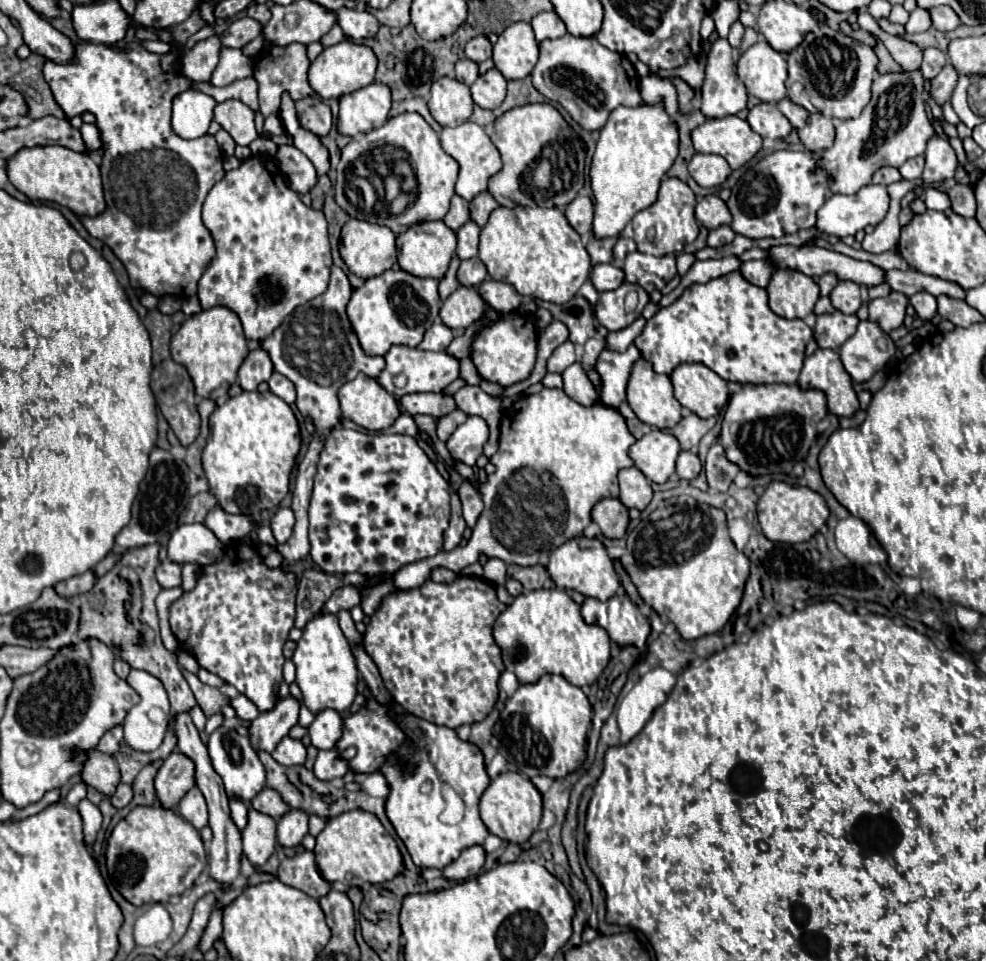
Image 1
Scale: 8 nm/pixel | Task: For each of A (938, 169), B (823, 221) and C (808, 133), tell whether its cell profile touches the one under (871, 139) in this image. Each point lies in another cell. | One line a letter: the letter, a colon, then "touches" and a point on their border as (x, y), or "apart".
A: touches (926, 144)
B: touches (850, 194)
C: touches (833, 140)

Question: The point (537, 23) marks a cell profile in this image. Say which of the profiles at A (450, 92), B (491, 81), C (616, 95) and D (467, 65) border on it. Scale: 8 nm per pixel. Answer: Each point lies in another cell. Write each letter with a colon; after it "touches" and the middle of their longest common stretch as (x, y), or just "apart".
A: apart
B: apart
C: touches (553, 38)
D: apart

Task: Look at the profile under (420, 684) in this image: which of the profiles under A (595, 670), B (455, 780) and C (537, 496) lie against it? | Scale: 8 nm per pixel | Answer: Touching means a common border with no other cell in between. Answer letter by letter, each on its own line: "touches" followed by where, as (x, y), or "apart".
A: touches (495, 640)
B: touches (430, 721)
C: touches (414, 587)

